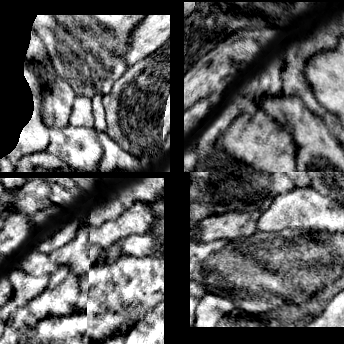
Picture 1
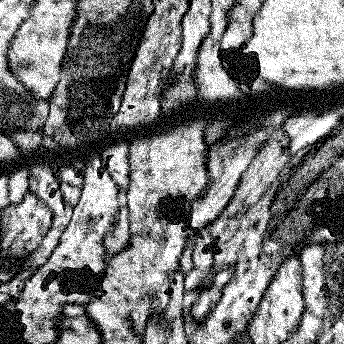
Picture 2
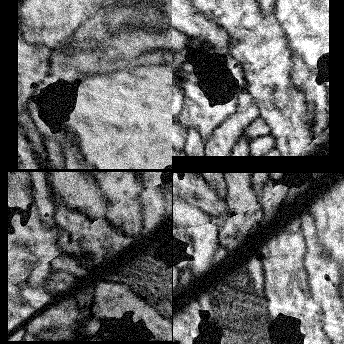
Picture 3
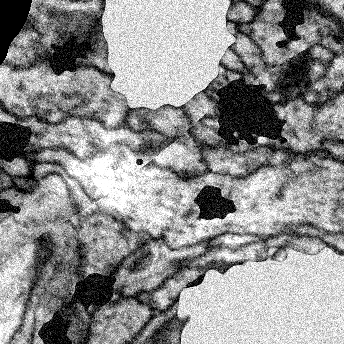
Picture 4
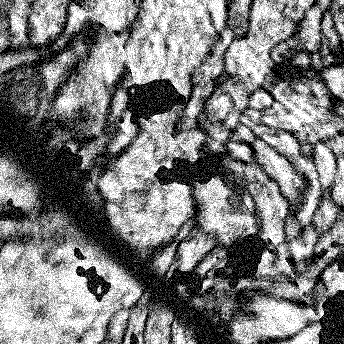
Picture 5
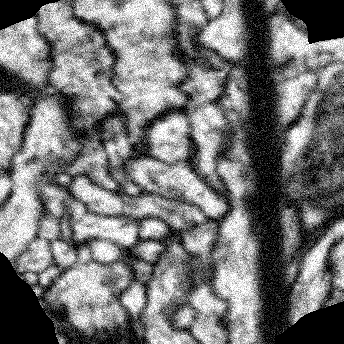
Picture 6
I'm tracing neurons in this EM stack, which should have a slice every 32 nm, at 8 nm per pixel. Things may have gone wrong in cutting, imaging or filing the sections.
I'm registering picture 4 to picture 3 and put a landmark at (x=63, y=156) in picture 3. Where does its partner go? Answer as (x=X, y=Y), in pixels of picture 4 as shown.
(x=12, y=171)

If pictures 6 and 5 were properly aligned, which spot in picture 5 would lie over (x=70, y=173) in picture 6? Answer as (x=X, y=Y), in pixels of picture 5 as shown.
(x=286, y=277)

